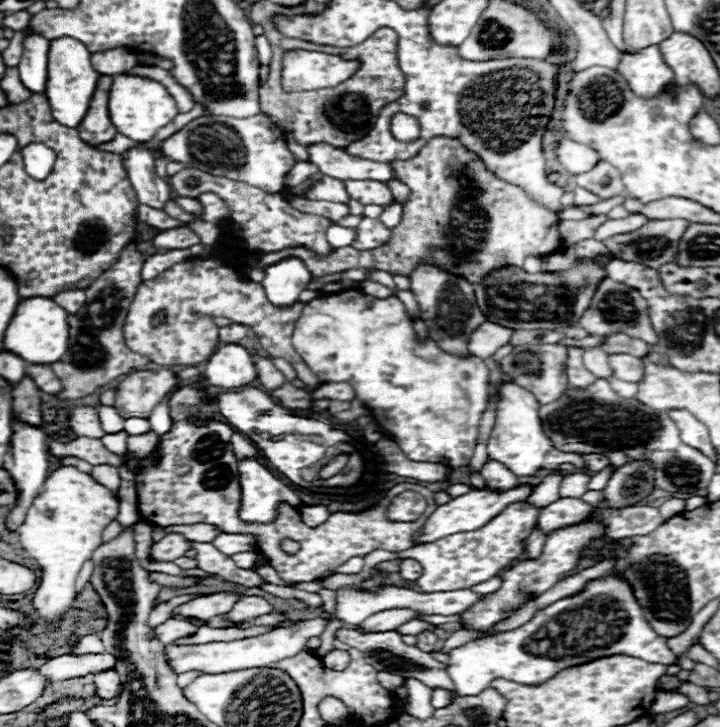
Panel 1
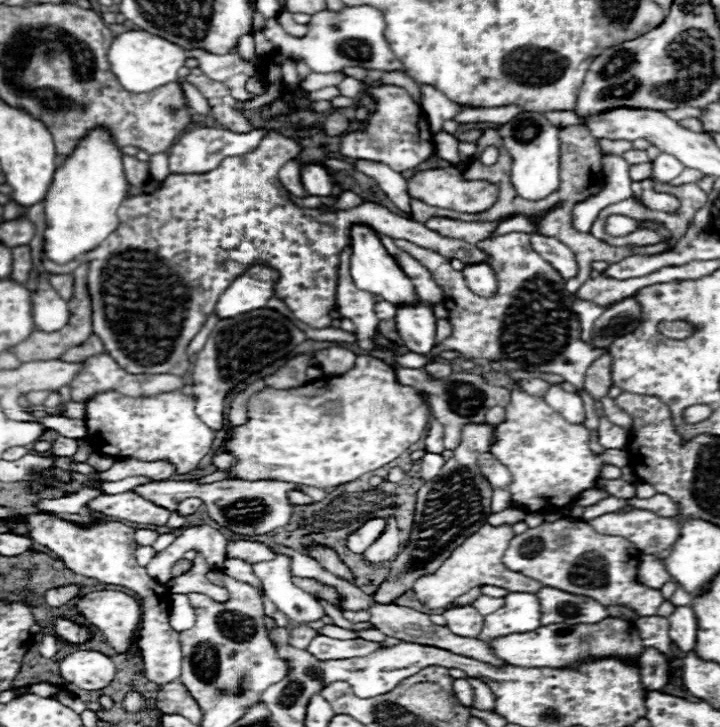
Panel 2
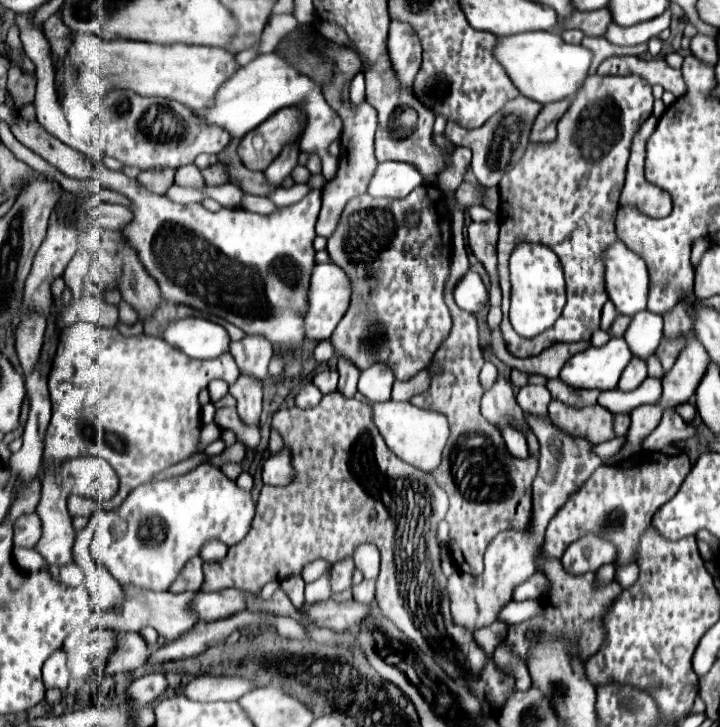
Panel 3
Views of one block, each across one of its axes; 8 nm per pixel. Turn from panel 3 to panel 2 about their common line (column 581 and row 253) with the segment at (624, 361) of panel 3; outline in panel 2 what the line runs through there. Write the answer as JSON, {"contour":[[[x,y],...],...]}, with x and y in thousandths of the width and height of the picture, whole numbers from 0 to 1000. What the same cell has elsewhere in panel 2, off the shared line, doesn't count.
{"contour":[[[494,308],[494,311],[489,311],[486,325],[489,325],[489,333],[486,333],[486,338],[489,338],[489,355],[486,355],[489,385],[500,399],[525,404],[547,421],[572,421],[572,418],[583,415],[583,410],[578,407],[578,399],[572,396],[572,385],[567,385],[567,380],[561,380],[561,374],[556,374],[556,366],[550,363],[550,358],[544,358],[544,352],[539,352],[536,341],[528,333],[528,325],[519,316],[514,316],[511,311]]]}

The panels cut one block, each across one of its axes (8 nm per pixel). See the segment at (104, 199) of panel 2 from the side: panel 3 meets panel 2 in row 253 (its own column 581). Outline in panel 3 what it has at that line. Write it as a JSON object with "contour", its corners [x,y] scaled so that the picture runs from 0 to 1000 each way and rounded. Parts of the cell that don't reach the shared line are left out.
{"contour":[[[728,44],[692,52],[686,77],[700,91],[722,129],[750,140],[753,146],[783,135],[797,135],[822,88],[822,72],[817,66],[786,61],[772,44]]]}

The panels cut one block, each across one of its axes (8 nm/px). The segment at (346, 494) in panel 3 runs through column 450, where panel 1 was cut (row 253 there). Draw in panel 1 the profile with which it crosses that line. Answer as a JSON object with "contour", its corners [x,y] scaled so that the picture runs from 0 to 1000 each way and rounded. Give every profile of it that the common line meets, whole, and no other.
{"contour":[[[906,303],[883,319],[850,325],[839,330],[842,341],[864,358],[914,369],[939,355],[944,325],[956,314],[956,303]]]}

